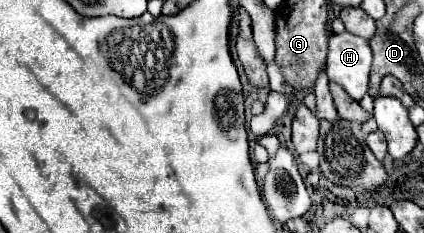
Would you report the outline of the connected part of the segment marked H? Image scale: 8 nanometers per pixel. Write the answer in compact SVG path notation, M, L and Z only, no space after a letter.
M345 31L329 37L327 75L337 81L351 99L361 101L367 93L371 69L371 47L365 39Z

